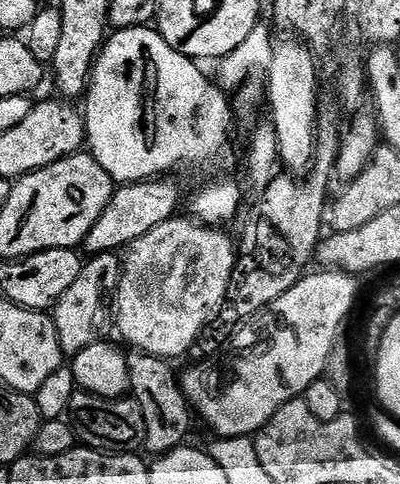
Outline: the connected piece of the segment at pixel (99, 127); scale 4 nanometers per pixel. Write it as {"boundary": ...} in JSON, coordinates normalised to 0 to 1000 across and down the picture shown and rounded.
{"boundary":[[[370,52],[303,56],[268,74],[230,138],[205,236],[218,310],[275,357],[283,380],[378,374],[418,364],[418,353],[438,345],[520,337],[558,316],[580,271],[580,221],[570,215],[573,198],[523,157],[520,165],[500,138],[493,124],[438,105],[398,64]]]}

